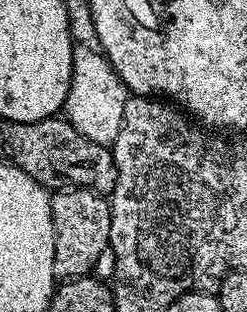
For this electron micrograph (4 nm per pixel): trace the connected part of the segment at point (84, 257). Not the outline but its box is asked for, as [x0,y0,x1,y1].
[49,187,111,279]

